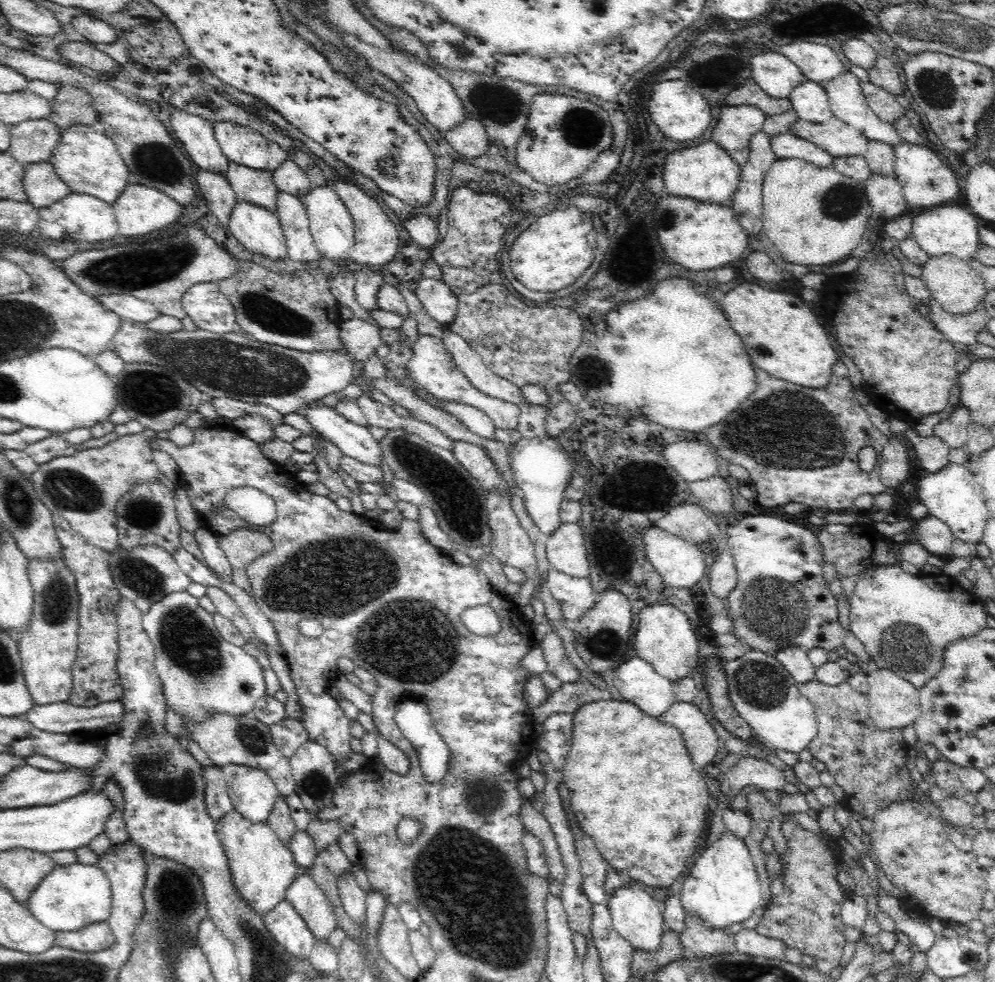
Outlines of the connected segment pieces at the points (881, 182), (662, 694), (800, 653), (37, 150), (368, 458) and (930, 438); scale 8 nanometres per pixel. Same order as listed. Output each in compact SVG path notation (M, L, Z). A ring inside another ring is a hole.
M872 173L864 184L872 212L884 220L896 220L908 213L901 185L895 176Z
M638 655L625 661L622 666L618 666L612 676L614 677L612 684L624 701L628 701L630 705L634 704L634 708L642 710L652 717L660 719L668 711L668 708L676 703L673 682L657 674L650 663Z
M782 646L780 650L773 652L773 655L790 672L797 685L811 682L815 678L815 668L810 662L808 649L803 646Z
M49 118L27 120L9 127L9 151L22 164L49 162L61 139L61 129Z
M314 401L301 411L321 436L334 443L342 454L350 456L370 467L380 467L384 461L382 443L377 441L366 427L348 422L332 407L318 406Z
M914 428L907 429L905 434L906 440L914 448L914 454L916 454L920 466L928 473L942 470L949 462L951 448L935 434L922 436Z

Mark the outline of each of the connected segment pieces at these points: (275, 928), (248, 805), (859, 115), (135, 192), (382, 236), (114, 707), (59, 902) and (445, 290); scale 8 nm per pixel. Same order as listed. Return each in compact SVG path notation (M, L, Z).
M284 899L274 910L263 916L268 933L277 945L293 958L306 961L315 948L315 938L304 919Z
M226 765L221 769L233 811L254 824L267 823L280 796L272 778L249 766Z
M850 70L822 83L833 116L859 130L868 140L889 142L896 146L903 141L896 129L880 121L868 106L861 81Z
M129 184L123 194L112 205L118 226L118 240L122 238L140 238L142 234L148 232L158 232L158 230L170 230L174 232L174 224L180 220L182 208L170 196L140 184Z
M346 182L330 183L329 185L340 196L340 199L342 199L344 205L348 208L354 220L355 244L351 246L349 254L351 264L355 263L361 265L362 268L373 270L390 264L394 260L399 247L399 235L388 216L372 198L368 198L356 186L346 184Z
M68 702L34 705L21 719L46 733L77 736L81 732L118 725L124 718L121 702L106 702L92 708L78 708Z
M58 865L30 892L25 906L38 922L55 933L80 930L83 926L107 920L111 911L111 884L98 865Z
M423 278L418 282L415 295L434 322L450 326L458 312L457 296L443 281Z

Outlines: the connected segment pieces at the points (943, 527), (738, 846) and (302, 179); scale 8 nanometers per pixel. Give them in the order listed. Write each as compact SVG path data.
M927 516L918 521L917 542L920 543L931 555L940 557L950 554L952 540L955 537L949 526L940 519Z
M727 829L718 840L701 850L682 886L680 900L683 909L697 916L706 926L726 928L744 922L758 906L763 905L760 881L749 848L742 837Z
M290 159L274 170L273 179L279 192L292 194L296 198L304 198L314 190L305 171Z

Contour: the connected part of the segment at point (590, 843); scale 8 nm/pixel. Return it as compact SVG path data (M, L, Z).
M563 780L558 782L558 792L565 814L567 815L568 827L574 837L575 851L579 860L580 874L582 875L582 892L593 904L607 902L605 892L605 878L607 868L610 866L595 847L595 842L582 829L573 814L570 802L570 789Z

